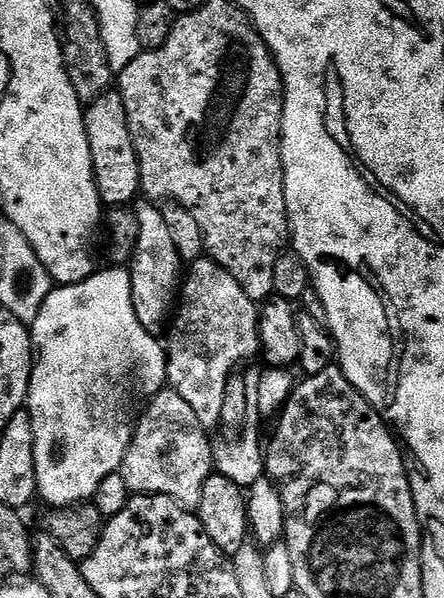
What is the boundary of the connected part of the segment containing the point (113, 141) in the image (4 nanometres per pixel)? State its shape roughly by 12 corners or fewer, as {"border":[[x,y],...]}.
{"border":[[119,91],[84,110],[101,201],[131,205],[140,167]]}

